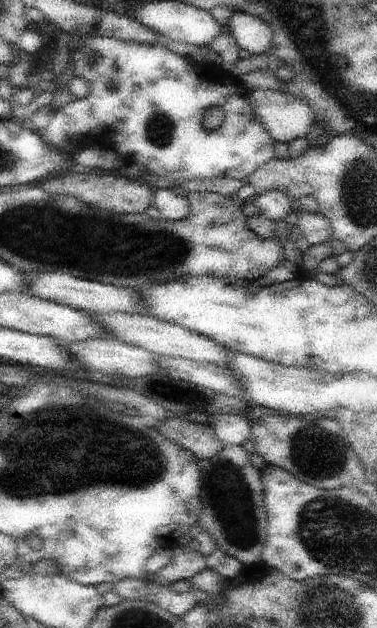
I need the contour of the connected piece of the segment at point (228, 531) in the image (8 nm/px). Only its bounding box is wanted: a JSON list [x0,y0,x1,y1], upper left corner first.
[199,445,268,566]

